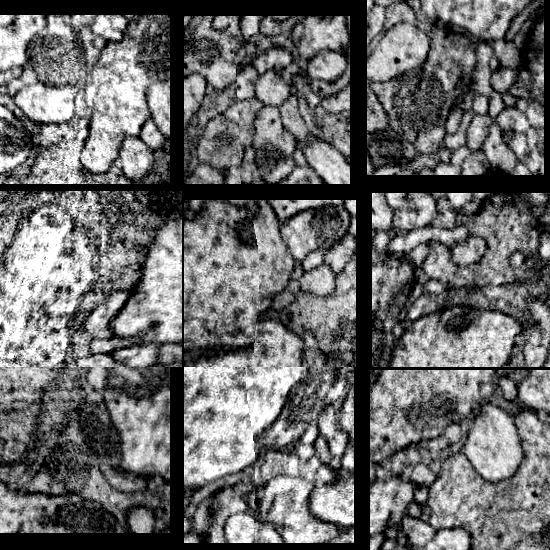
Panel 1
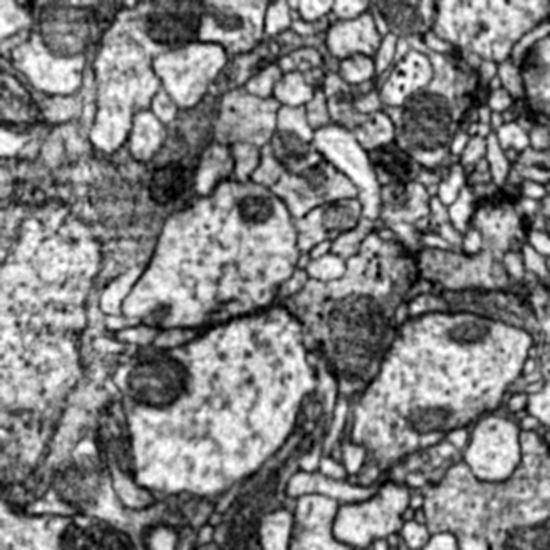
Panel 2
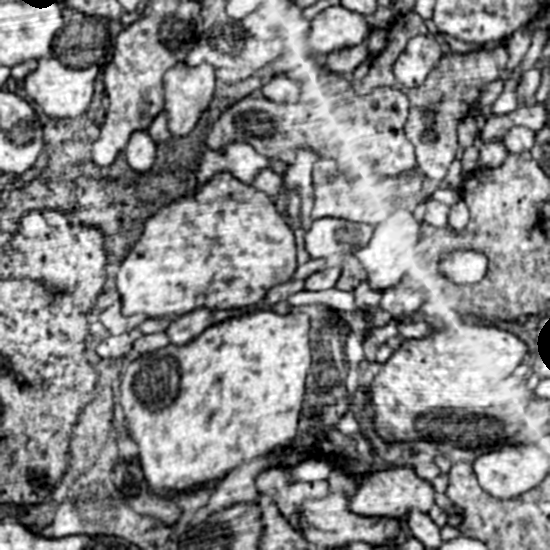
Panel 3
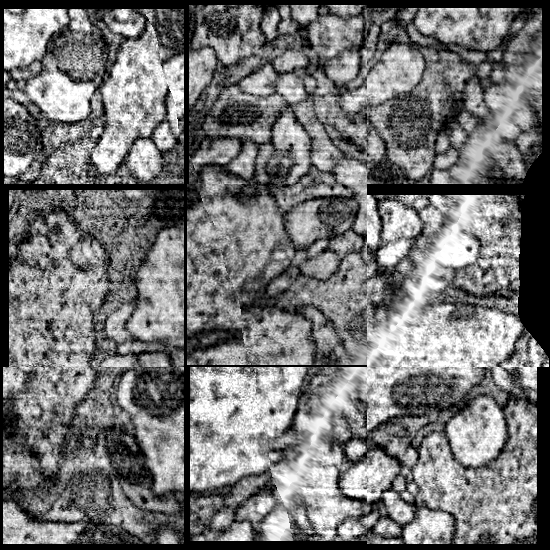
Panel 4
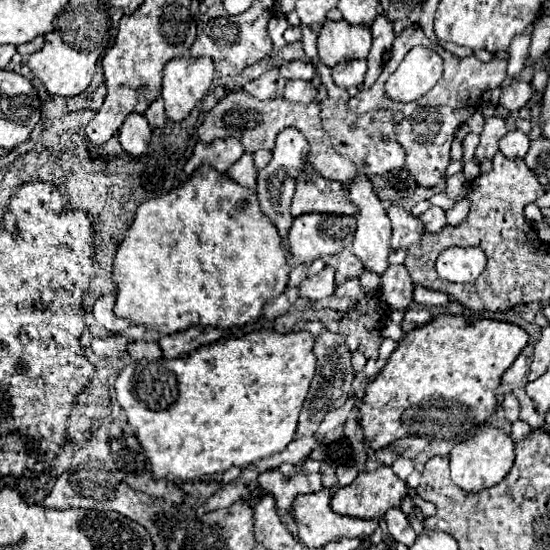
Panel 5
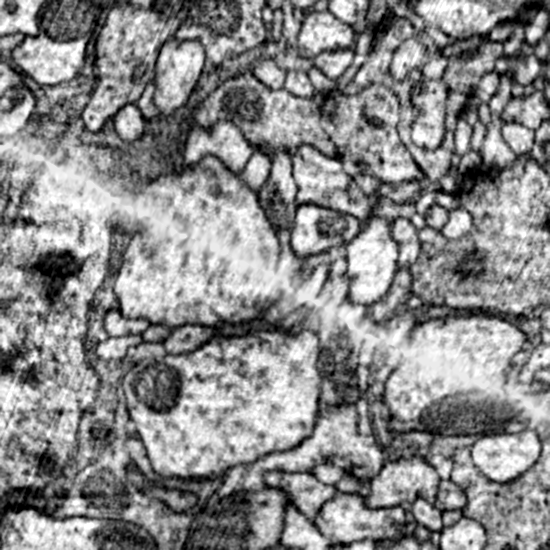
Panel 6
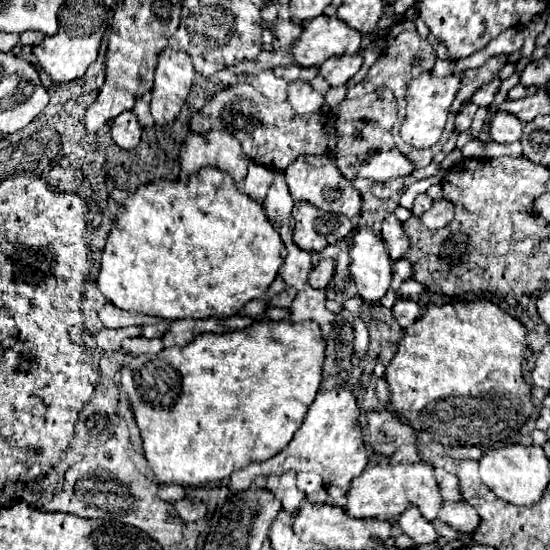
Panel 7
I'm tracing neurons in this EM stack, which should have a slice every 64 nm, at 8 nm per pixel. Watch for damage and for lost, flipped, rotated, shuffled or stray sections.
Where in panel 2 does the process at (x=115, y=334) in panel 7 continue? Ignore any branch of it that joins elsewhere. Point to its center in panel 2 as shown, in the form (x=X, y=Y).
(x=104, y=344)

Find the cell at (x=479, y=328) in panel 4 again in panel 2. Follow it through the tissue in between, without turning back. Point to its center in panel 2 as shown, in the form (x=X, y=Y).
(x=453, y=368)

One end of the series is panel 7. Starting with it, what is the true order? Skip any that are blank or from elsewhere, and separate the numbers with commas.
7, 6, 3, 5, 4, 1, 2

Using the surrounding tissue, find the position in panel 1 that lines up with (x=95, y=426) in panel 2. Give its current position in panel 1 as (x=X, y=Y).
(x=74, y=415)

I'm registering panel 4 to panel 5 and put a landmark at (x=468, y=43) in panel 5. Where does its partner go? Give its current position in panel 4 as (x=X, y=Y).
(x=453, y=40)

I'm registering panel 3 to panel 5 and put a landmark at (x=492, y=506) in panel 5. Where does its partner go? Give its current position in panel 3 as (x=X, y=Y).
(x=524, y=509)

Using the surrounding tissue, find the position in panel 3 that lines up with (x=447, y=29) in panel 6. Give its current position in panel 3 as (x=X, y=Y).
(x=454, y=35)

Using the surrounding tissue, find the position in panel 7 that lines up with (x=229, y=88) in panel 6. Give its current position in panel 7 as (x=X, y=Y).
(x=222, y=99)

